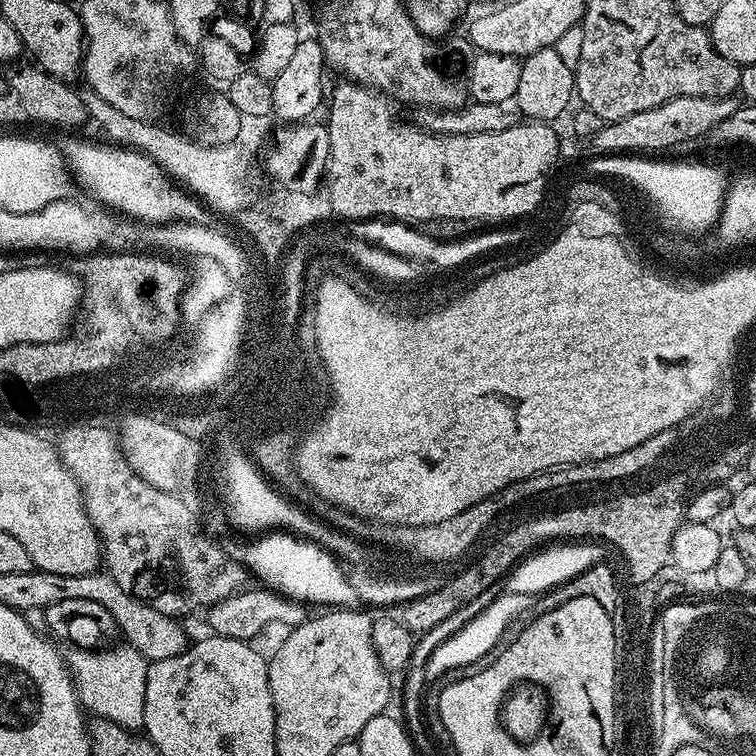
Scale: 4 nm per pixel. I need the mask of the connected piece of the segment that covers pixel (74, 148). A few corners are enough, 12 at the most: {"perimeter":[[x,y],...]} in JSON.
{"perimeter":[[72,140],[75,179],[148,224],[205,223],[205,205],[143,152]]}

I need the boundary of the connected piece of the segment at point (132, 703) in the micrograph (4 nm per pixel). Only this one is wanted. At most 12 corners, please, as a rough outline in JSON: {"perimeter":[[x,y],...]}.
{"perimeter":[[124,642],[76,648],[66,663],[81,705],[143,729],[149,661]]}

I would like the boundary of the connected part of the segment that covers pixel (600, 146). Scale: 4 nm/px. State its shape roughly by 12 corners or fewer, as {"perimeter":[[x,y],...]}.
{"perimeter":[[739,95],[683,96],[603,124],[600,154],[664,154],[719,129]]}

